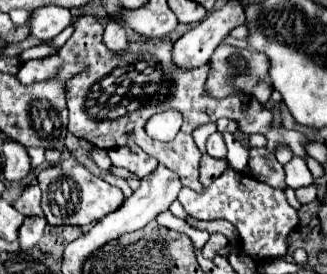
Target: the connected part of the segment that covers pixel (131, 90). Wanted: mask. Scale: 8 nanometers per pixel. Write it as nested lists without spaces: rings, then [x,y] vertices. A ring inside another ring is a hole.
[[[83,16],[73,24],[75,32],[73,36],[51,56],[47,58],[39,58],[39,60],[29,60],[23,62],[17,78],[21,80],[21,84],[29,86],[37,80],[51,80],[59,74],[59,70],[65,64],[85,64],[87,68],[81,74],[75,74],[67,80],[65,84],[65,98],[67,98],[67,108],[69,108],[69,132],[75,134],[77,138],[87,138],[91,140],[97,148],[119,148],[125,146],[125,132],[133,130],[135,132],[135,144],[147,152],[149,156],[157,158],[161,164],[165,164],[167,168],[175,170],[181,178],[181,184],[191,188],[191,190],[203,190],[203,184],[199,182],[199,148],[193,140],[193,130],[201,124],[207,122],[215,122],[219,118],[231,118],[239,124],[241,132],[261,132],[267,138],[267,148],[273,152],[277,144],[287,144],[295,156],[303,156],[307,158],[307,150],[305,150],[305,142],[307,136],[303,132],[297,130],[273,130],[271,128],[271,120],[273,114],[263,108],[263,104],[255,102],[255,100],[243,100],[241,96],[231,96],[231,98],[211,98],[205,92],[205,80],[207,80],[207,64],[183,72],[179,70],[173,62],[171,62],[171,42],[143,42],[143,44],[131,44],[129,50],[125,50],[123,54],[111,54],[103,42],[103,26],[97,22],[95,16]],[[145,108],[153,108],[155,112],[161,110],[169,110],[169,108],[177,108],[183,114],[183,125],[177,134],[177,138],[170,142],[155,142],[147,136],[145,132]],[[121,110],[125,112],[123,116],[117,118],[109,118],[109,114],[121,114]]]

